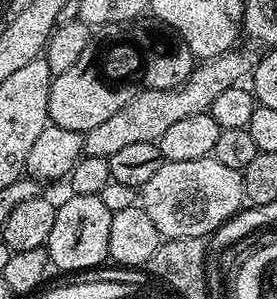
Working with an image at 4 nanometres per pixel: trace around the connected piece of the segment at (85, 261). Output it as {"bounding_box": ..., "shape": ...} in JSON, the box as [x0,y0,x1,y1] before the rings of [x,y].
{"bounding_box":[46,194,112,272],"shape":[[[72,194],[64,203],[61,201],[56,207],[54,229],[46,247],[53,267],[71,272],[101,265],[108,258],[112,216],[98,194]]]}

